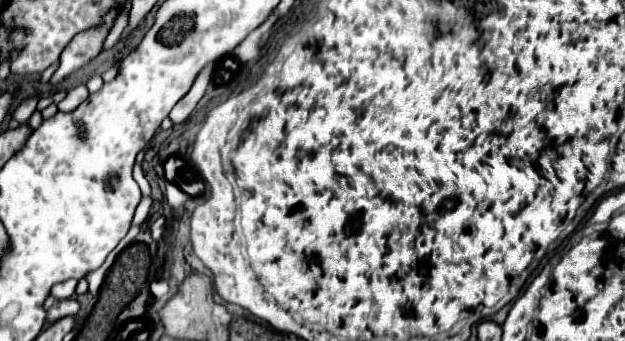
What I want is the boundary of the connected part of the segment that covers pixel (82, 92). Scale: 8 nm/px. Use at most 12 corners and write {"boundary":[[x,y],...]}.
{"boundary":[[86,86],[66,92],[66,98],[58,102],[58,110],[74,110],[88,98]]}

